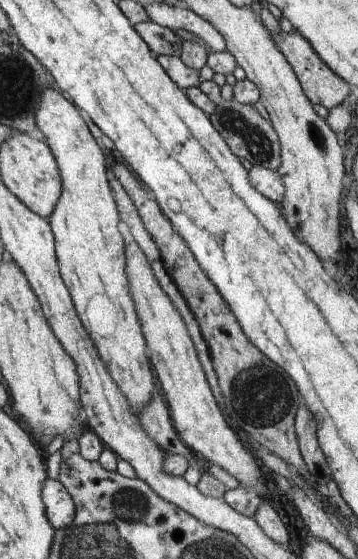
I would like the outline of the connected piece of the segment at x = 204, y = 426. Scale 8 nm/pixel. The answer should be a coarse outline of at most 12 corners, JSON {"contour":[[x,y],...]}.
{"contour":[[136,241],[125,273],[174,428],[207,465],[267,488]]}

